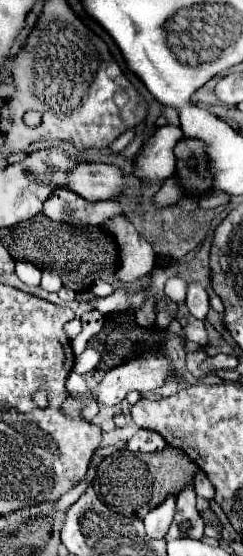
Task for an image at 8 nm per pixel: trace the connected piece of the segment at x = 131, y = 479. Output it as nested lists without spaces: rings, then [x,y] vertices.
[[[165,446],[155,454],[117,450],[99,462],[93,490],[97,490],[97,498],[101,498],[101,502],[105,502],[117,514],[143,520],[145,514],[157,508],[165,498],[177,496],[197,472],[197,464],[183,450],[173,446]]]

